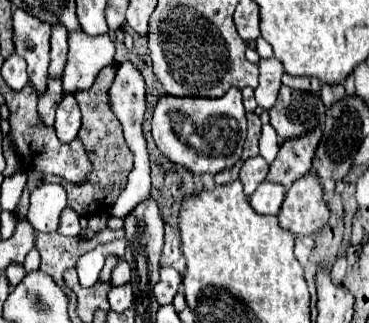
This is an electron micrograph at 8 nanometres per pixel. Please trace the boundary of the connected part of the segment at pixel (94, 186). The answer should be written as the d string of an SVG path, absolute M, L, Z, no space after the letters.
M108 65L106 69L102 69L98 73L98 79L94 81L94 87L74 93L76 99L78 99L80 111L82 111L82 129L80 129L78 137L82 139L82 143L84 143L84 147L86 147L86 151L90 155L90 161L94 165L94 169L90 173L90 179L86 183L74 187L74 183L66 183L64 179L58 179L54 175L28 175L28 183L24 187L20 203L16 207L16 217L18 219L26 217L26 213L28 213L28 197L44 181L60 183L66 189L68 207L72 207L78 213L78 217L90 217L90 215L100 213L100 211L106 213L116 203L118 195L122 193L122 187L126 185L128 173L132 171L134 165L132 165L132 151L128 149L128 145L124 141L124 135L122 135L122 125L114 117L114 111L112 111L110 99L108 99L108 89L110 89L110 85L114 81L114 75L116 75L116 65Z

